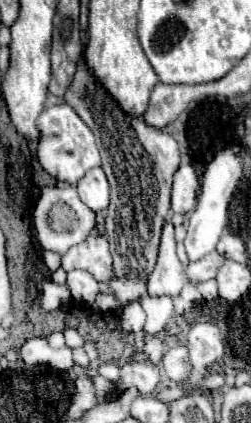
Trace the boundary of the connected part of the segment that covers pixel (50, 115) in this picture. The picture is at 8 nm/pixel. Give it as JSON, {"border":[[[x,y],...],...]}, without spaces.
{"border":[[[67,103],[47,107],[39,115],[37,127],[41,131],[41,139],[39,139],[39,163],[57,181],[65,181],[65,183],[75,185],[89,169],[101,165],[99,149],[95,145],[95,137],[93,137],[91,129],[81,121],[81,117]]]}

